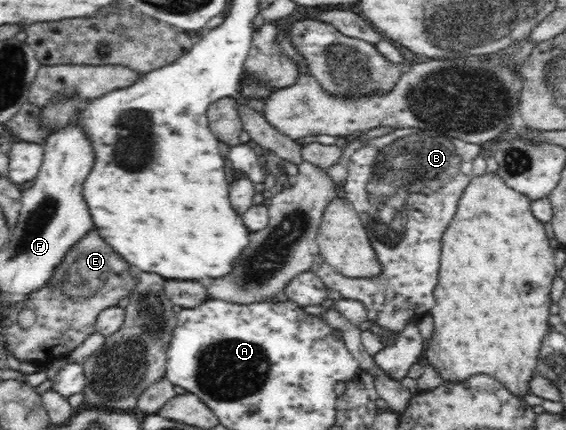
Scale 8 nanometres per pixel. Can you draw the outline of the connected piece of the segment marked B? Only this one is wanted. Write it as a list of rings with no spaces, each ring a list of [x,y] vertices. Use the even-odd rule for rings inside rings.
[[[402,129],[390,131],[388,134],[383,134],[380,138],[372,138],[370,142],[365,143],[364,146],[358,147],[353,154],[350,155],[347,164],[347,177],[345,178],[343,190],[345,198],[349,200],[352,207],[359,214],[363,226],[369,231],[369,239],[376,251],[378,259],[380,259],[381,273],[372,278],[346,278],[343,274],[335,271],[332,266],[325,260],[318,256],[318,268],[315,273],[322,279],[322,282],[336,290],[342,295],[344,299],[352,299],[362,301],[370,320],[378,320],[378,324],[382,324],[384,329],[388,332],[400,332],[404,328],[406,322],[410,318],[418,318],[422,312],[428,312],[434,306],[434,288],[438,282],[438,260],[440,260],[441,238],[444,236],[444,226],[448,226],[448,222],[452,222],[452,214],[456,214],[456,198],[460,198],[460,194],[464,194],[464,186],[468,186],[468,178],[472,178],[472,162],[476,162],[476,157],[480,155],[480,146],[472,144],[471,142],[464,142],[458,138],[448,138],[446,136],[432,134],[426,129]]]

